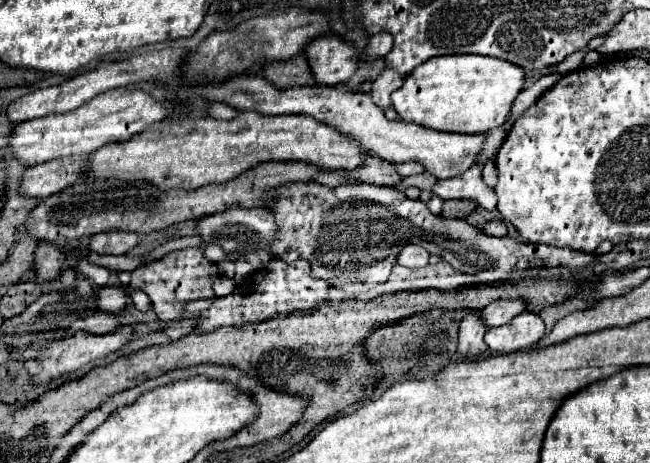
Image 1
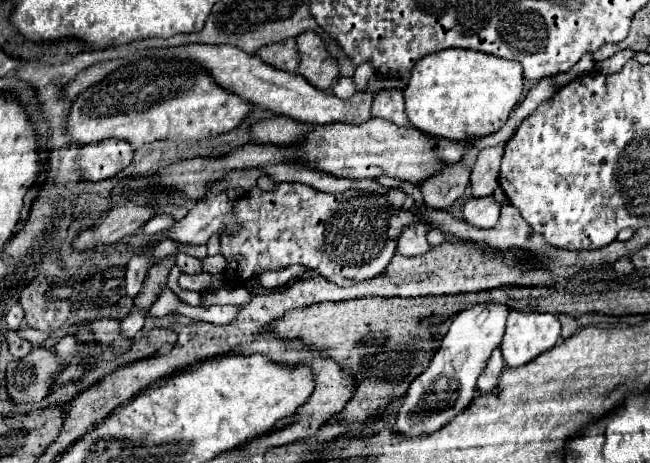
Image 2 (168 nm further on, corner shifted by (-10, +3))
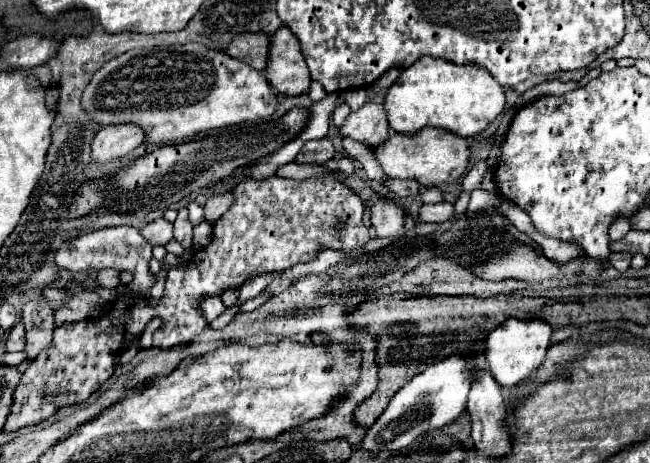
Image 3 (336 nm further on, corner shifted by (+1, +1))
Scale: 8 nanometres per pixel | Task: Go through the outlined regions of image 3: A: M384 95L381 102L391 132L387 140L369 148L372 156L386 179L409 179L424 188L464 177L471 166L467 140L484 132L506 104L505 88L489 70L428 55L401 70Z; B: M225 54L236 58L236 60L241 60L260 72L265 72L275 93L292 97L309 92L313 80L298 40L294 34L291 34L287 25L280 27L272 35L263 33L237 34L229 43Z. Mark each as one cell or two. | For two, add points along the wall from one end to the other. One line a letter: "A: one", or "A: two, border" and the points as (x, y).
A: two, border (391, 131), (413, 133), (426, 125), (430, 125), (452, 131), (458, 136), (467, 139)
B: two, border (271, 35), (268, 53), (265, 71)

